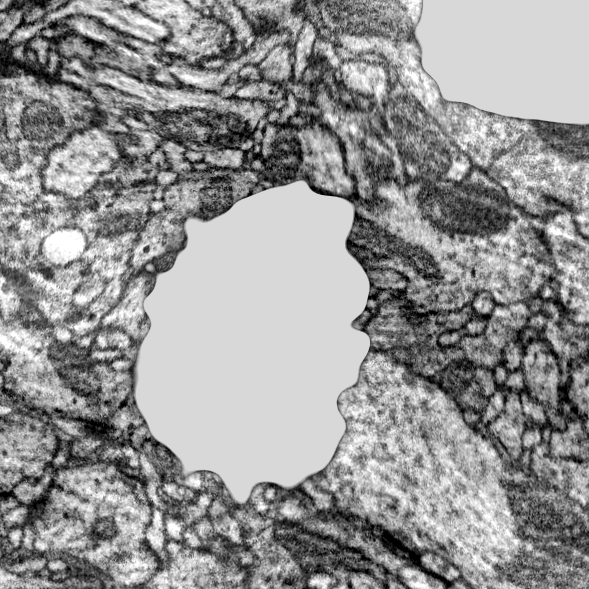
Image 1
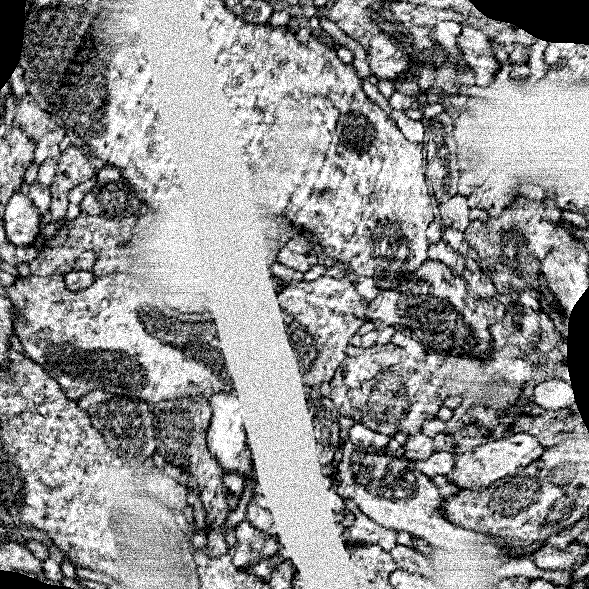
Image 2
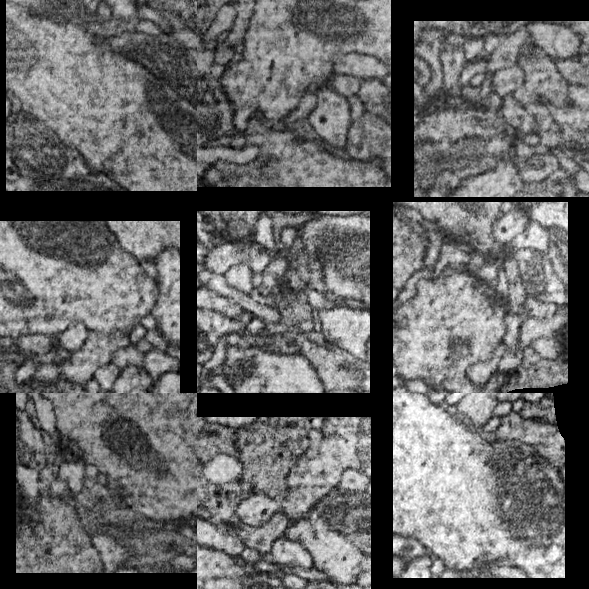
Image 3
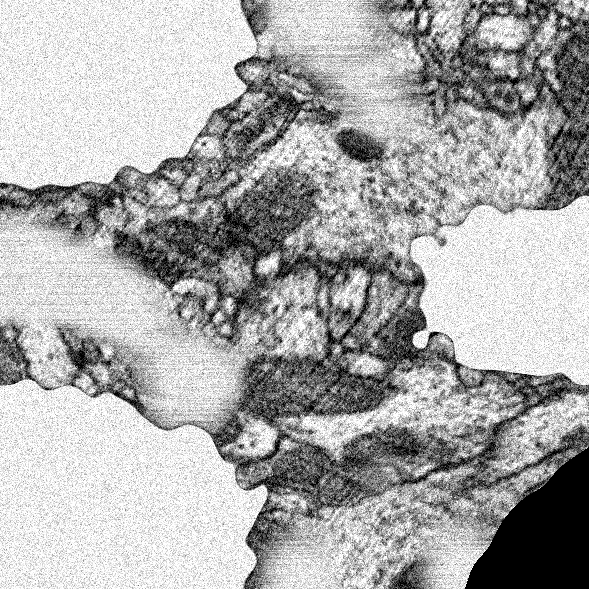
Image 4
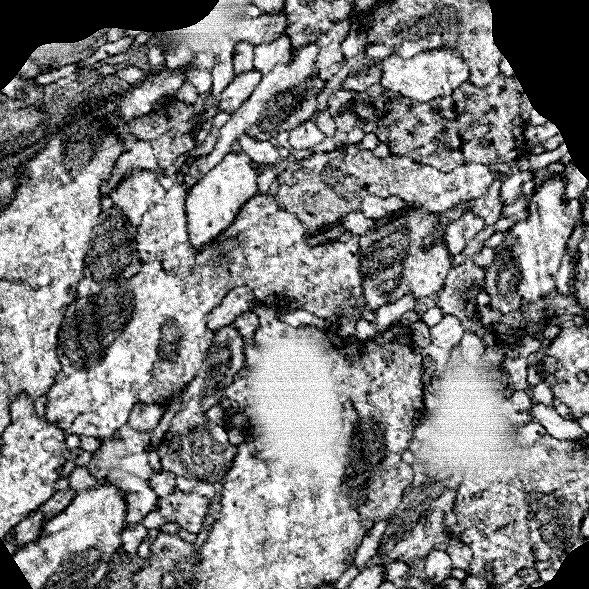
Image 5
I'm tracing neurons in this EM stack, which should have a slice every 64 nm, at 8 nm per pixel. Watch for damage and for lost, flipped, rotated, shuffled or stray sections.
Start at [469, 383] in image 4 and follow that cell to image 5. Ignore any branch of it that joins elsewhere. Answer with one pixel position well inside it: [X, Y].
[144, 419]

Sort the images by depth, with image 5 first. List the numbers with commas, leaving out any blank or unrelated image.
5, 3, 1, 2, 4

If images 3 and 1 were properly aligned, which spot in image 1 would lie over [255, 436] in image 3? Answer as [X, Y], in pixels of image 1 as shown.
[96, 209]

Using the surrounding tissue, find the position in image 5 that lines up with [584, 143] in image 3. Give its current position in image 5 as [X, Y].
[307, 84]

